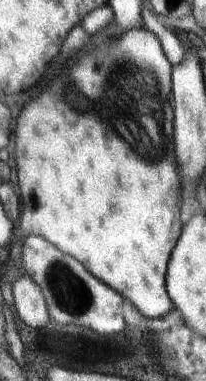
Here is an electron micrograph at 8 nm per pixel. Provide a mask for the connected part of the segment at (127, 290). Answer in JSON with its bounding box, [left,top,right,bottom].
[16,27,181,319]

